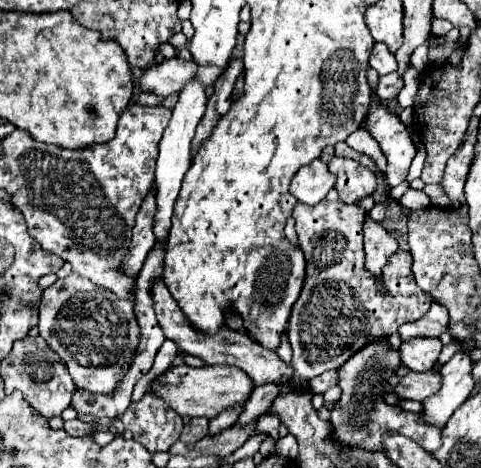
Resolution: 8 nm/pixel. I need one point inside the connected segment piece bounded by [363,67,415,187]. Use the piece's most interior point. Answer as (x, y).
(387, 129)

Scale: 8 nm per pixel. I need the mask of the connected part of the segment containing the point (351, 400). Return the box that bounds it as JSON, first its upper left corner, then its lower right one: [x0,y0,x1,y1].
[331,339,441,451]

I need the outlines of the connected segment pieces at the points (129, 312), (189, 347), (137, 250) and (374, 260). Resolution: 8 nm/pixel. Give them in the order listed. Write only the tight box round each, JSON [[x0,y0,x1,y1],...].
[[39,275,139,393],[153,281,293,385],[123,185,155,275],[363,217,399,293]]

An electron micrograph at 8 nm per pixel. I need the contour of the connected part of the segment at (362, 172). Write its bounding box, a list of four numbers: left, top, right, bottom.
[329,157,377,205]

